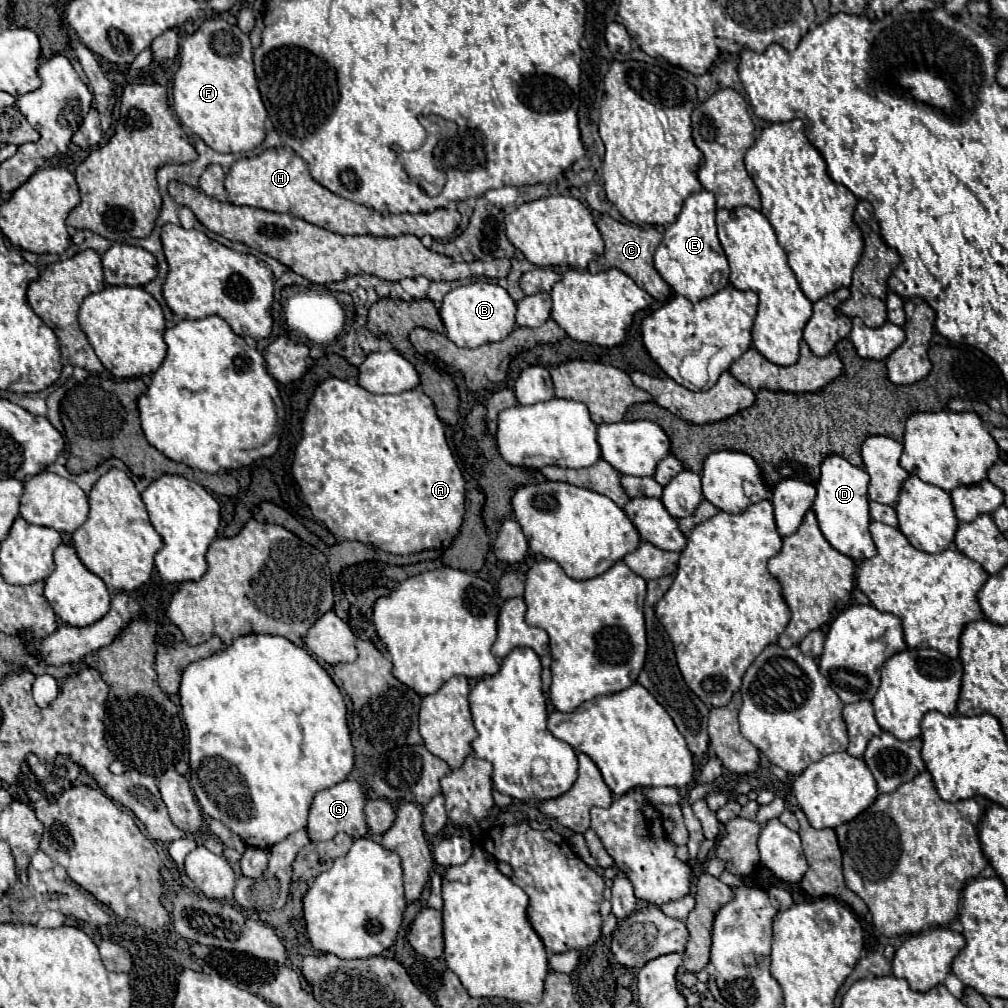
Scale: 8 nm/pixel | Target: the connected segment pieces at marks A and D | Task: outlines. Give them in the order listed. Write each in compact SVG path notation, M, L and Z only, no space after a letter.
M330 377L324 383L320 383L316 387L316 391L308 403L308 411L302 419L302 435L296 443L294 461L292 461L292 475L294 475L294 479L302 491L304 501L308 503L312 515L318 521L322 521L338 539L354 539L360 543L368 543L368 545L374 545L386 553L410 555L410 553L426 551L426 549L446 549L446 547L450 547L450 543L458 535L458 529L460 529L462 519L464 519L466 489L464 489L462 473L460 473L460 469L454 461L454 455L446 443L444 427L436 415L434 403L420 389L410 389L410 391L404 391L398 395L374 395L374 393L362 389L360 385L352 385L352 383L336 379L336 377Z
M828 455L822 461L822 475L816 485L816 499L814 499L814 513L820 525L822 535L826 541L838 549L842 555L862 561L876 555L874 541L868 533L870 515L868 515L868 473L860 467L854 467L840 455Z

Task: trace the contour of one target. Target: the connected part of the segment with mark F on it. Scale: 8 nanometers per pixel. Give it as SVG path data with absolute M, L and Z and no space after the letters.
M224 19L204 21L196 33L182 41L172 99L174 111L184 129L198 135L214 151L250 151L266 137L264 121L268 113L256 85L250 39Z

